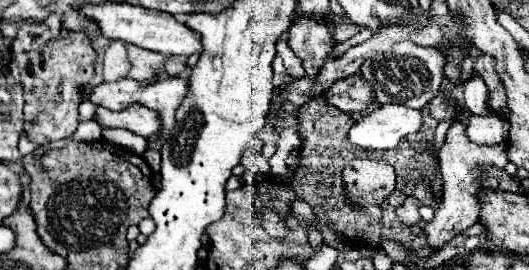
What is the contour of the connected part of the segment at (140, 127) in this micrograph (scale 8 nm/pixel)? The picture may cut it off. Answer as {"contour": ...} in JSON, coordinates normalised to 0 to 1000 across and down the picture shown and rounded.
{"contour":[[[251,381],[233,411],[206,411],[183,396],[176,448],[183,448],[191,470],[240,478],[267,507],[282,507],[285,493],[297,493],[304,478],[304,426],[267,381]]]}

